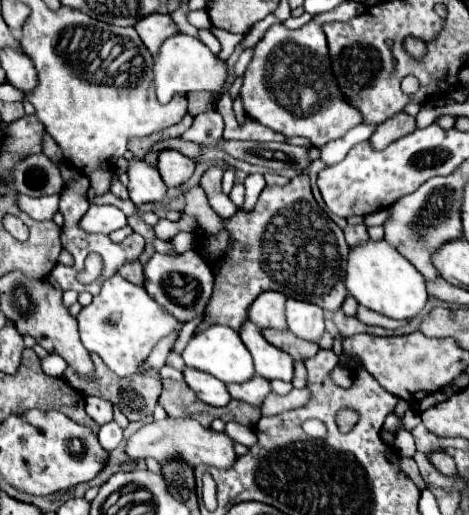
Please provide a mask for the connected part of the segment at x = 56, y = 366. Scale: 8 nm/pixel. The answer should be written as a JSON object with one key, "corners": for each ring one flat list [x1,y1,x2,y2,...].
{"corners":[[46,355,42,357,42,371,52,375,52,377,60,377,66,369,66,363,58,357,58,355]]}

